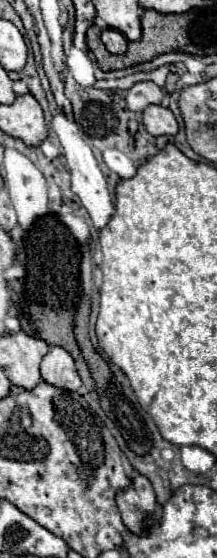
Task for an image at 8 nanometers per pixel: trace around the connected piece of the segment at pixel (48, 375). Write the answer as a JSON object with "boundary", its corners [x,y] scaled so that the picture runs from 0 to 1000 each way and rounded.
{"boundary":[[[240,622],[221,629],[221,636],[194,643],[184,665],[194,679],[267,697],[359,701],[378,690],[341,658],[341,643],[286,622]]]}

